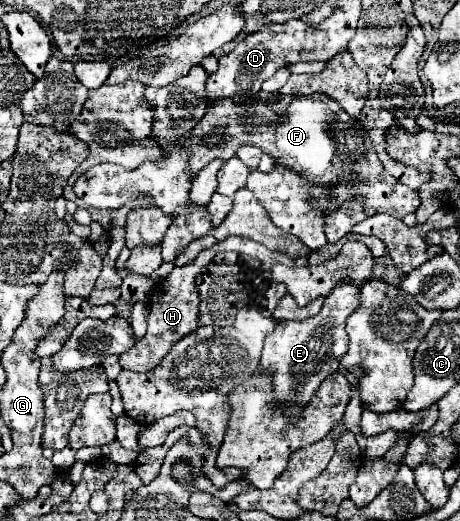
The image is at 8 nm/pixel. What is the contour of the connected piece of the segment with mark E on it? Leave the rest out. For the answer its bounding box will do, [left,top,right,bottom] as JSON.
[261,282,361,422]

